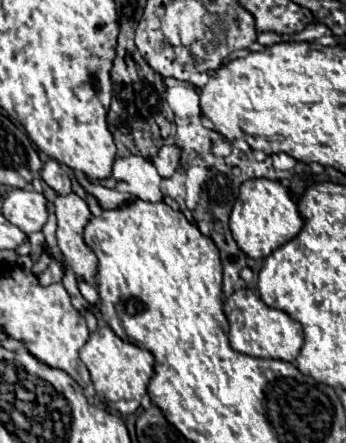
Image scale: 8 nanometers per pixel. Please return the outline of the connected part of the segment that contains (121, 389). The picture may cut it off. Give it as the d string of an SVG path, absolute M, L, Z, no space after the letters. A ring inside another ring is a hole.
M100 327L80 349L80 359L88 367L94 389L106 407L116 409L122 415L138 411L140 401L146 395L148 383L154 375L154 355L150 351L122 341L110 327Z

